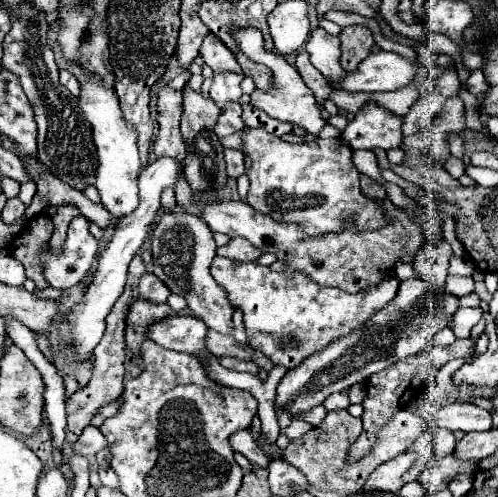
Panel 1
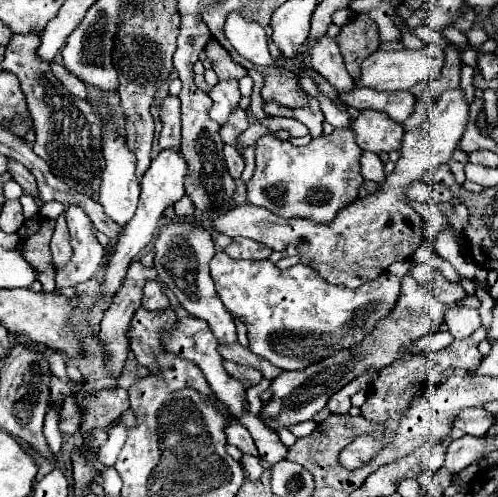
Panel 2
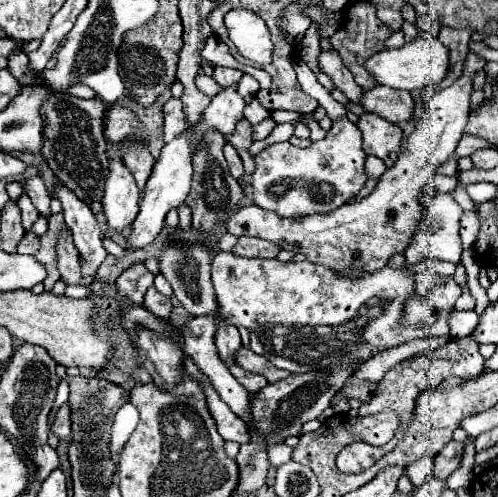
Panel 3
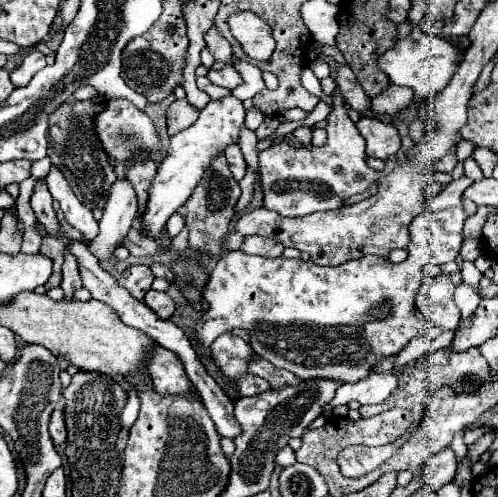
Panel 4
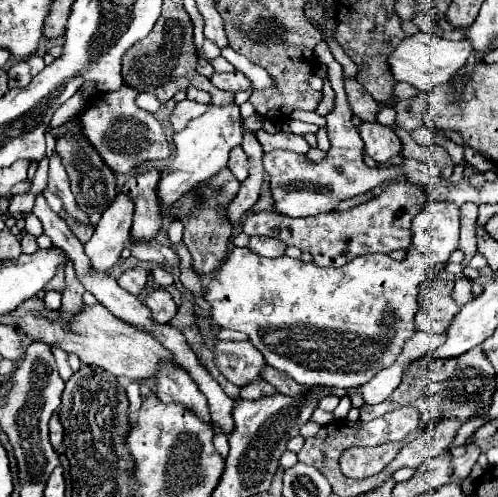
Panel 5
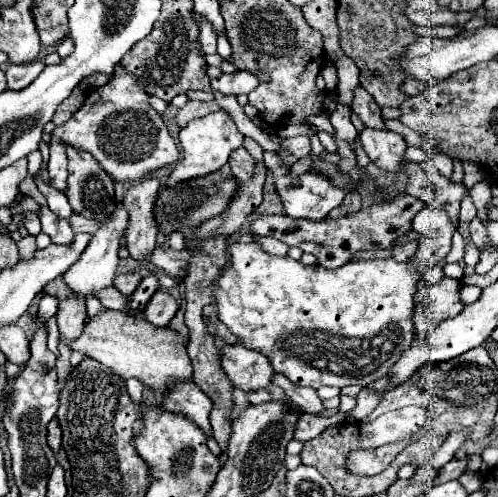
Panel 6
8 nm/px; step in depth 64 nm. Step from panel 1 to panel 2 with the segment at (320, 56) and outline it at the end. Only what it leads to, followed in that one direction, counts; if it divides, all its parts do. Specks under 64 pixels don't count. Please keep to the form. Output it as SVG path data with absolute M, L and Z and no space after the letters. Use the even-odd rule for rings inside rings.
M320 36L310 48L310 62L338 92L348 92L352 88L352 76L342 64L342 54L338 44L330 36Z

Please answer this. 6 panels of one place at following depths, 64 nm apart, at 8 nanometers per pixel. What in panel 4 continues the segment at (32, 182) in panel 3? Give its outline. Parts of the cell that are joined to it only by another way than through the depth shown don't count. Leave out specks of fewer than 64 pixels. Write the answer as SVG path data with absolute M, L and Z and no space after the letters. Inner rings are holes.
M38 180L34 184L34 192L32 192L32 200L30 200L38 222L46 226L46 232L60 232L60 224L56 220L56 212L52 208L52 196L48 192L48 186L44 180Z

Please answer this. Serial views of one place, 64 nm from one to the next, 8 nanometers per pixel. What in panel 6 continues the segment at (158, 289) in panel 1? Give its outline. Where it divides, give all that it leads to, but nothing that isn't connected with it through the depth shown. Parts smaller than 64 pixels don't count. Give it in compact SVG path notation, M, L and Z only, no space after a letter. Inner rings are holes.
M158 290L144 308L144 318L154 326L168 326L168 322L178 312L178 302L168 292Z

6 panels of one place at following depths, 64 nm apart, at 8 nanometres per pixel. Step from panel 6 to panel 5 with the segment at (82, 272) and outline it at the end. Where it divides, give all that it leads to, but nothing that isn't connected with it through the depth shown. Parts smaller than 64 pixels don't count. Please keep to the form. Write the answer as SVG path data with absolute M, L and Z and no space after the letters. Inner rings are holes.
M118 192L114 202L96 224L92 238L84 244L86 256L100 272L108 272L120 258L120 252L130 236L132 214L134 202L124 192Z

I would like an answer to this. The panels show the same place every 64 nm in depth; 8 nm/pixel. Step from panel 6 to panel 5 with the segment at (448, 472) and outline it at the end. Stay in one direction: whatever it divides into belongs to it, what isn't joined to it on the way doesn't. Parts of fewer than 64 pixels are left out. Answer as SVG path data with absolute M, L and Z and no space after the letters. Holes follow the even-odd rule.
M470 444L468 450L466 450L466 454L462 458L454 458L452 460L452 466L454 466L454 476L452 478L460 478L460 480L468 478L470 470L478 462L480 454L482 454L482 450L476 444Z

